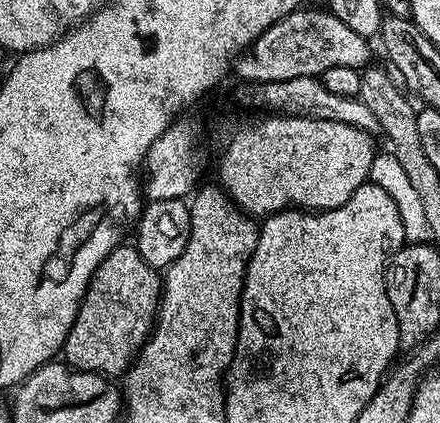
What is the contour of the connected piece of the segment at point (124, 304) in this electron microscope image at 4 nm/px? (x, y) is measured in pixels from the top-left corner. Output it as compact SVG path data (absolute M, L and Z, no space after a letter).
M130 243L120 244L103 259L101 266L97 266L87 293L79 303L77 318L63 343L62 359L72 368L97 372L108 378L126 373L155 327L160 295L160 273L150 268Z

